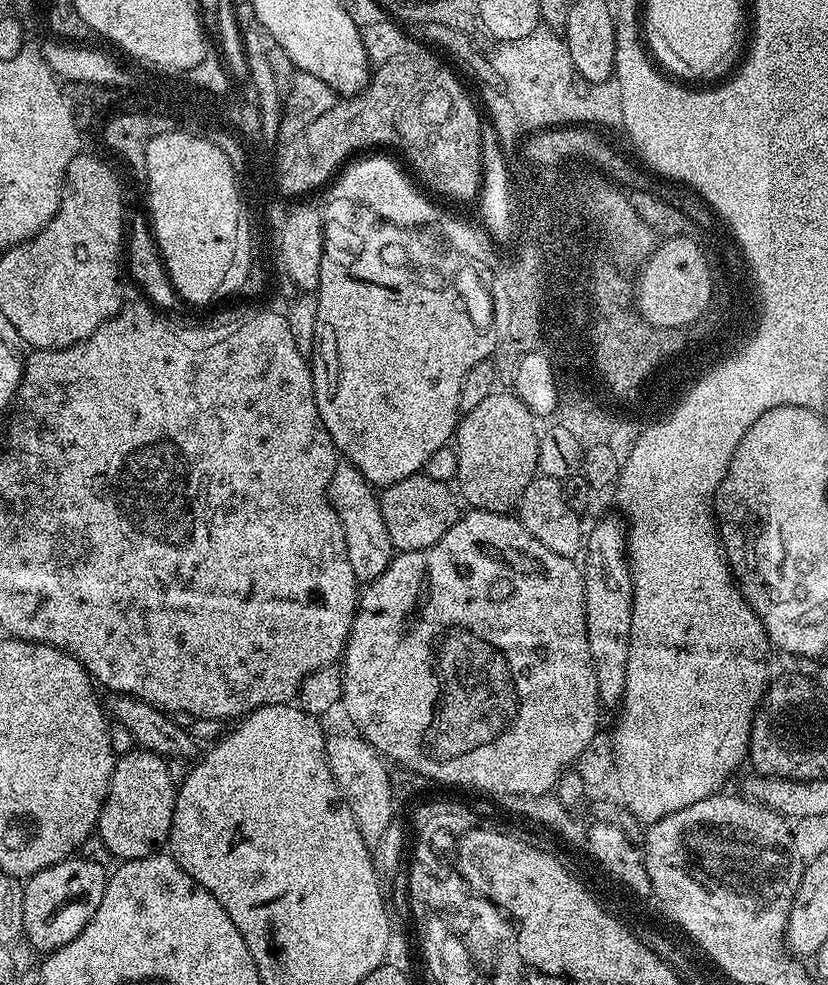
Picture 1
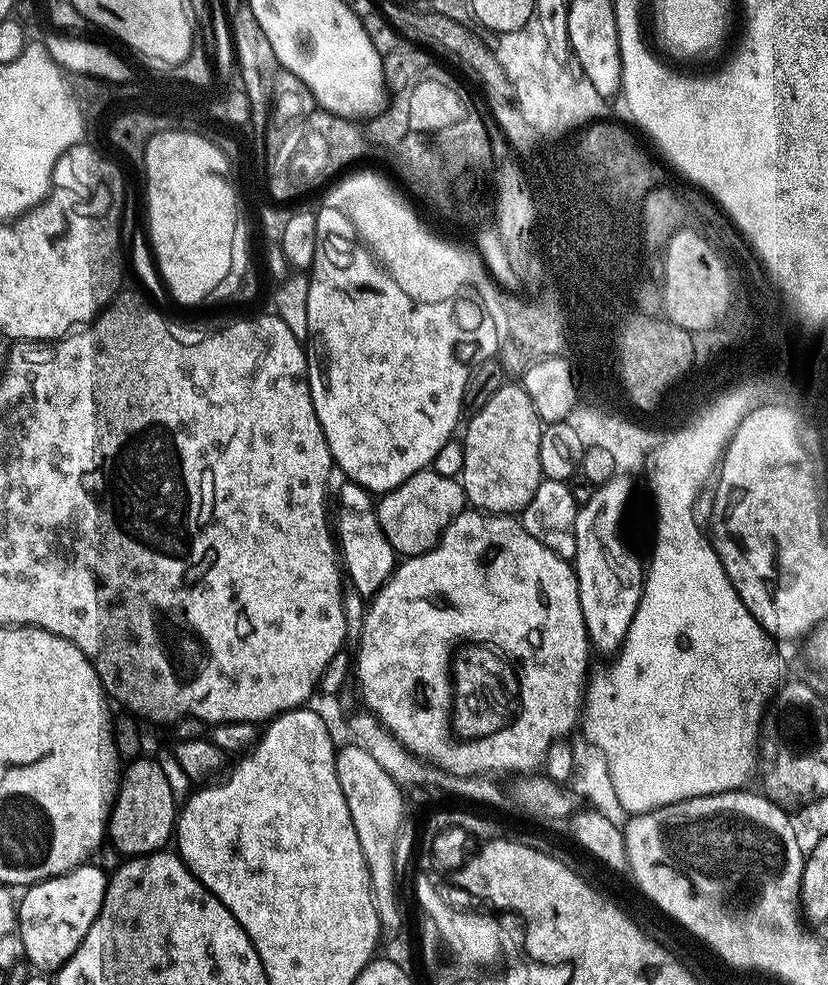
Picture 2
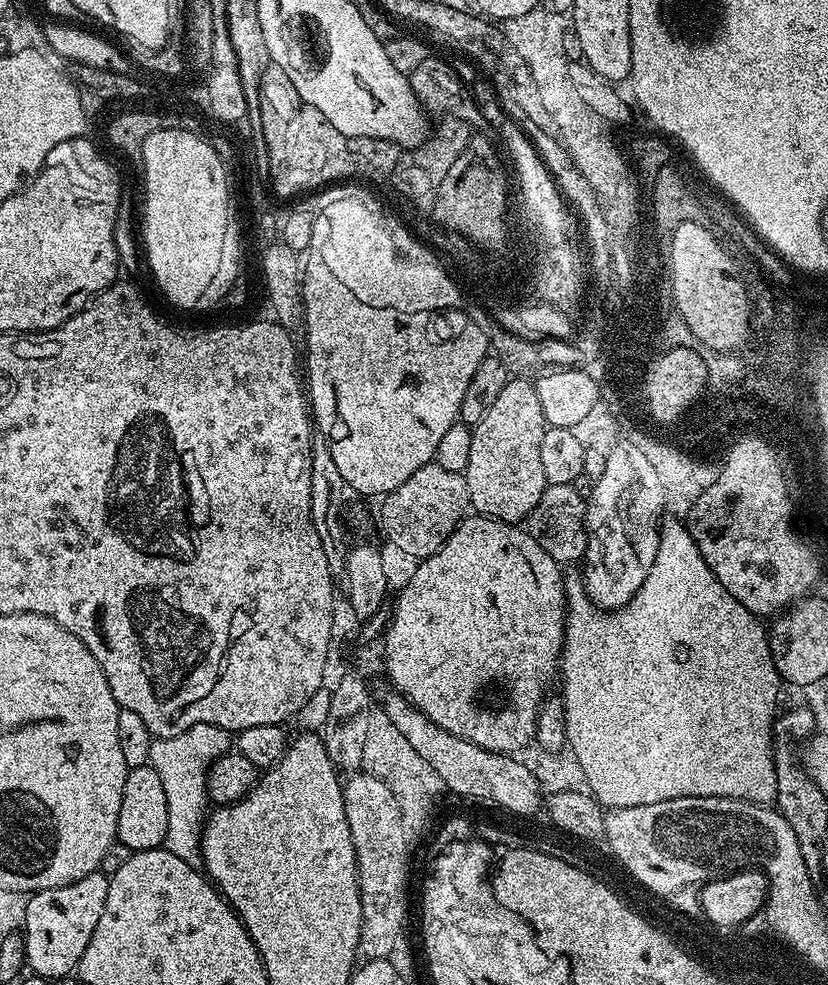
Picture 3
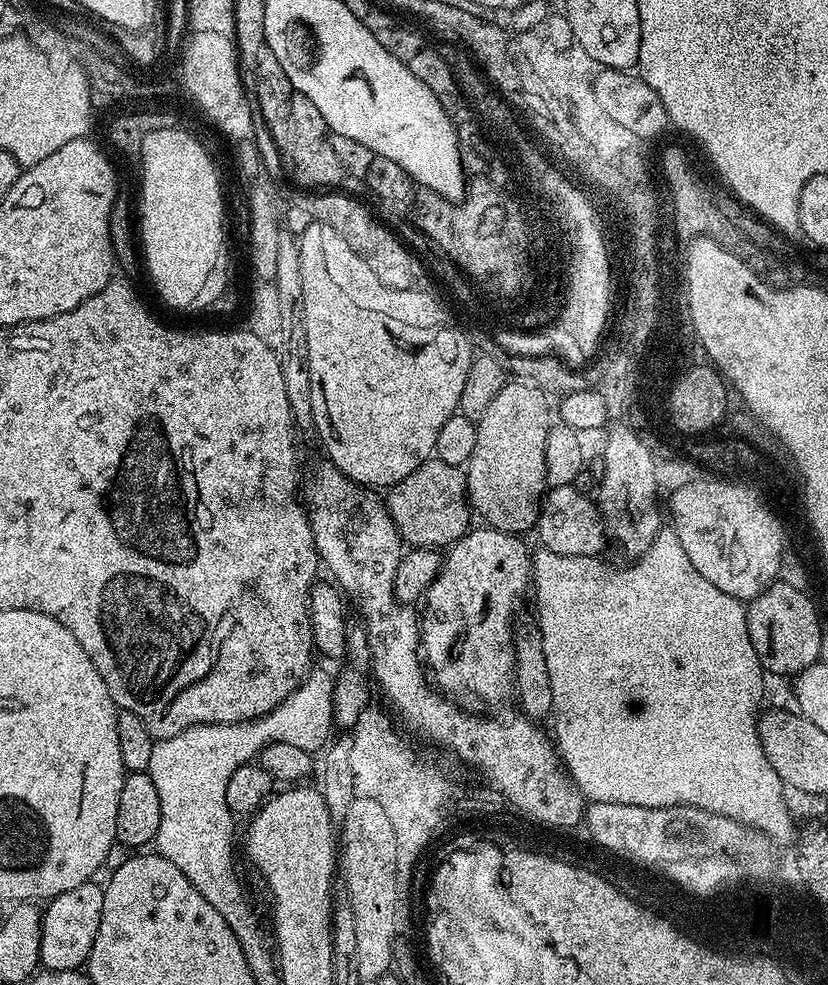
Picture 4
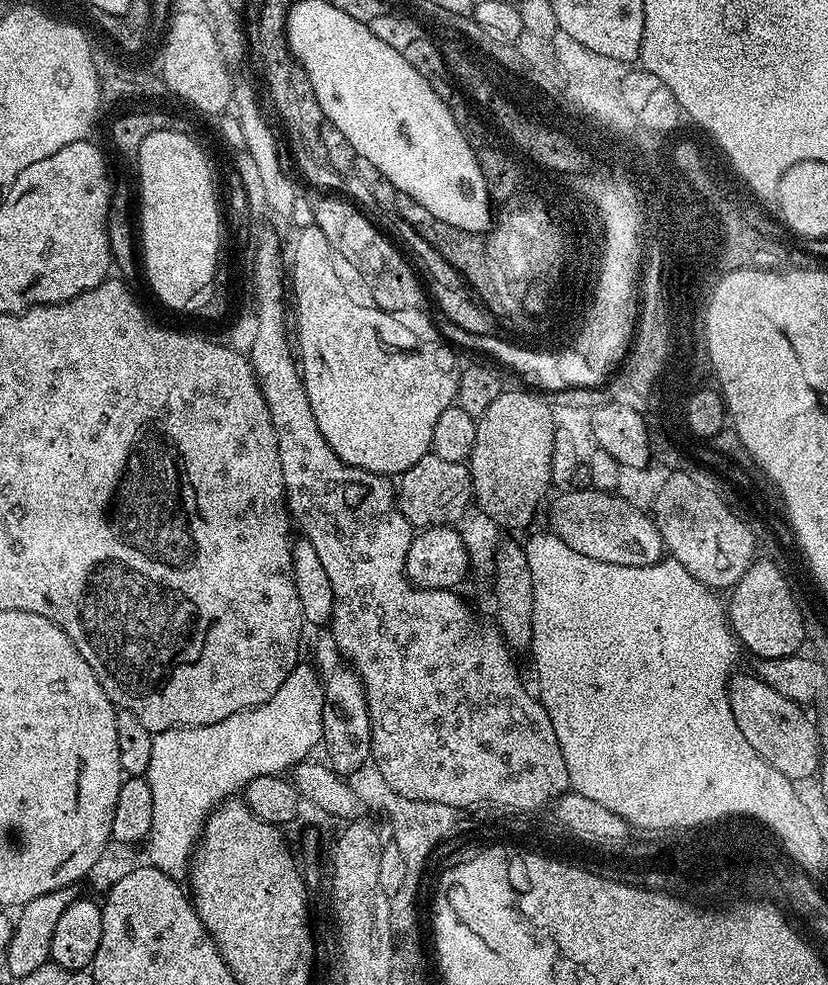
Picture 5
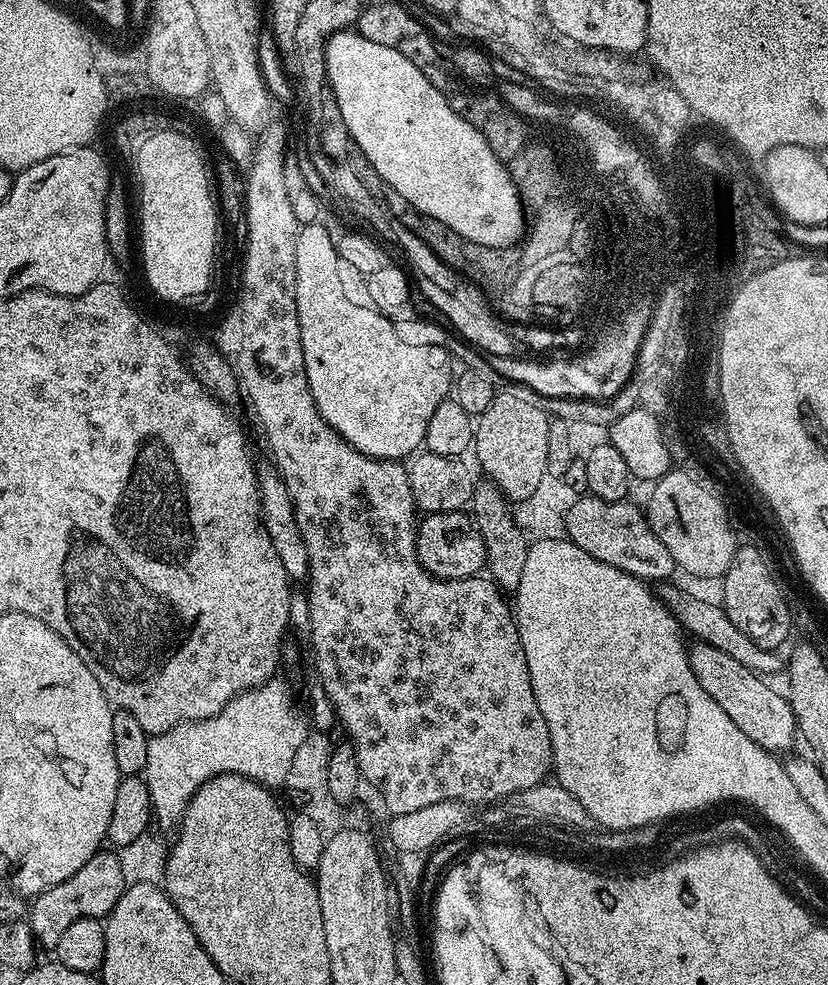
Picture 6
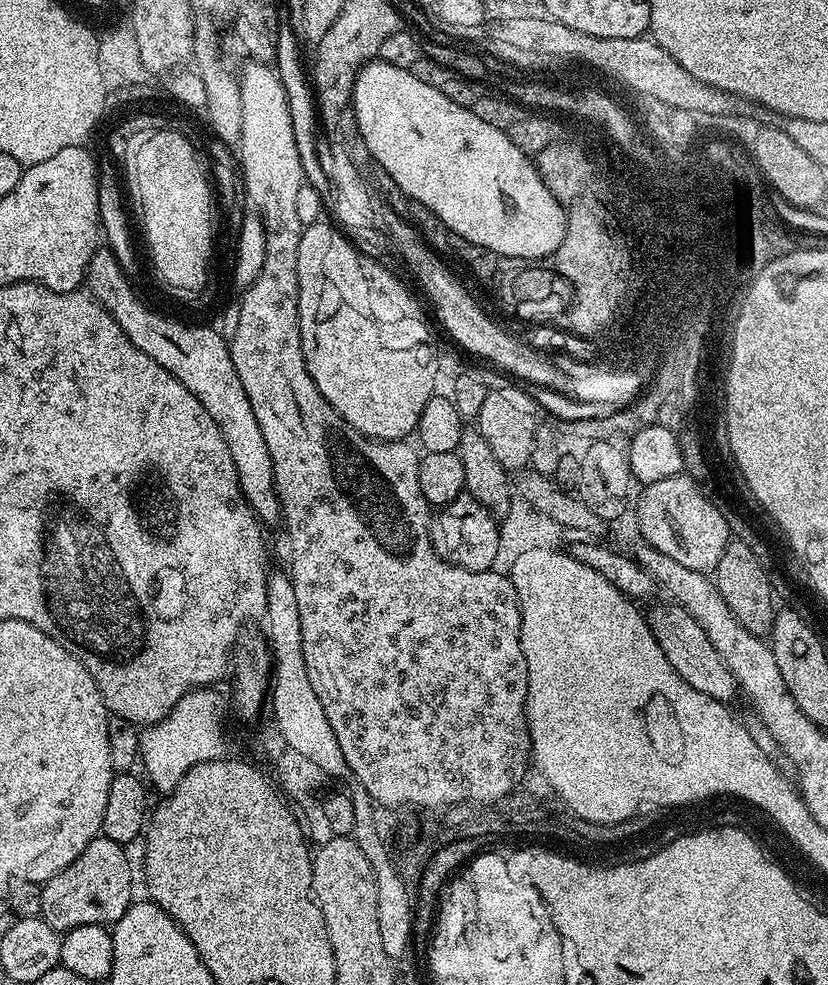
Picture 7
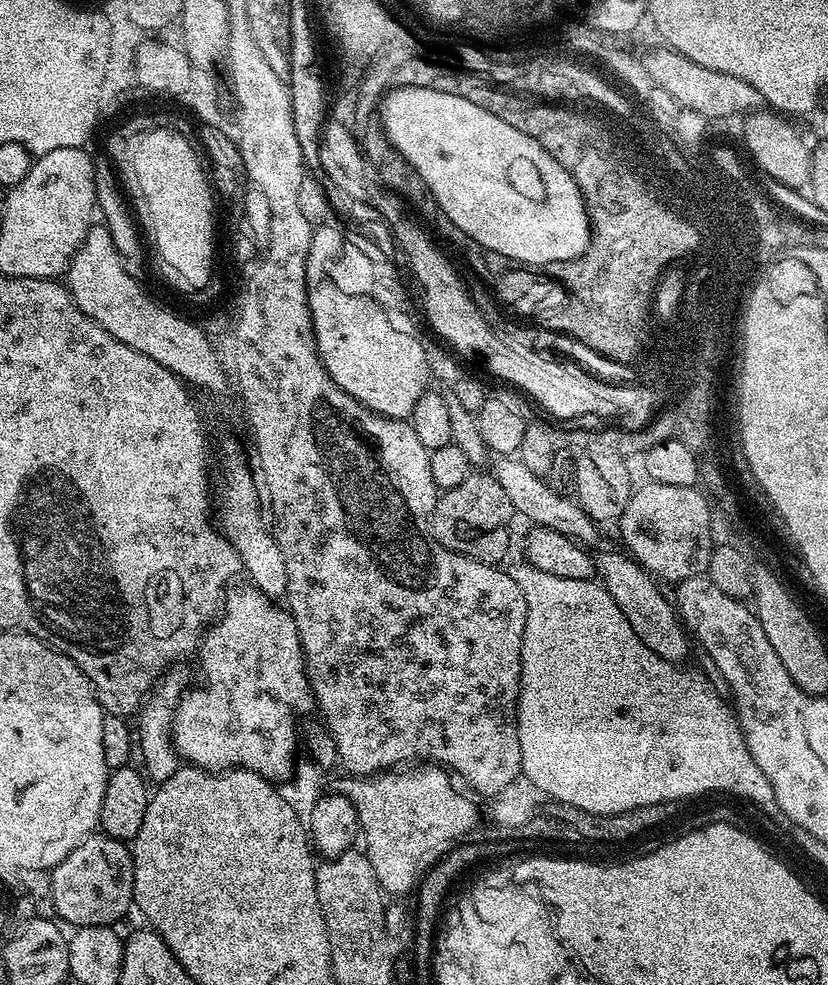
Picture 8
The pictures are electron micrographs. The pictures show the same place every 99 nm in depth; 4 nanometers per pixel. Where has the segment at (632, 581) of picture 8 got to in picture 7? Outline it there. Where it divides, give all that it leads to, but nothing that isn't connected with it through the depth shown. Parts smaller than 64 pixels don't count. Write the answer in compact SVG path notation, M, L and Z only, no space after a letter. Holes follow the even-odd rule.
M664 603L668 604L658 605L652 613L649 611L646 619L658 646L662 646L662 654L666 654L666 662L670 662L670 666L674 666L674 670L694 686L694 690L702 690L702 694L715 700L732 702L736 694L738 696L736 678L726 662L722 662L718 650L714 650L710 638L706 638L706 630L702 630L702 626L698 626L698 622L694 622L692 615L680 604Z

